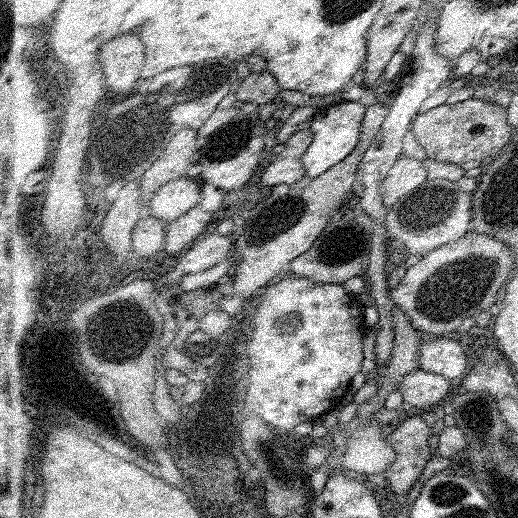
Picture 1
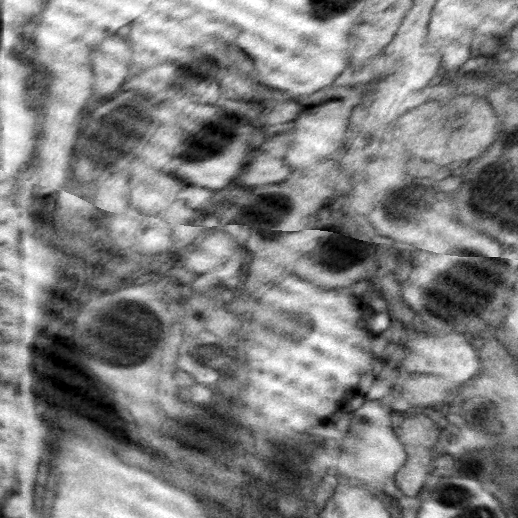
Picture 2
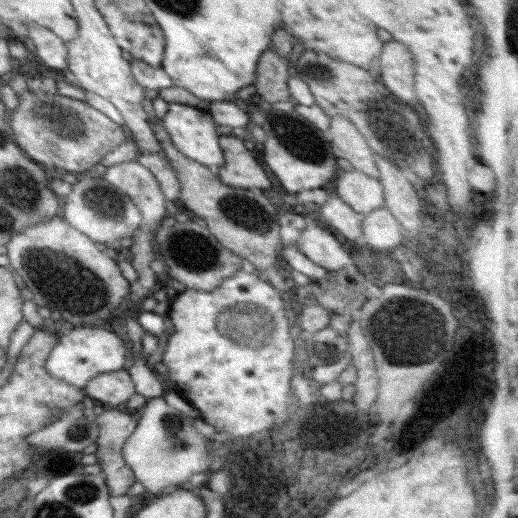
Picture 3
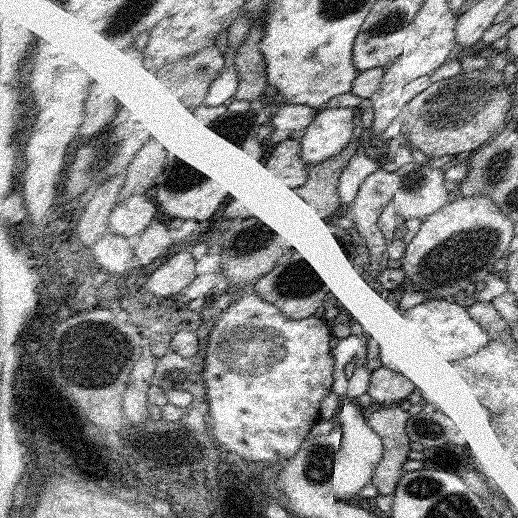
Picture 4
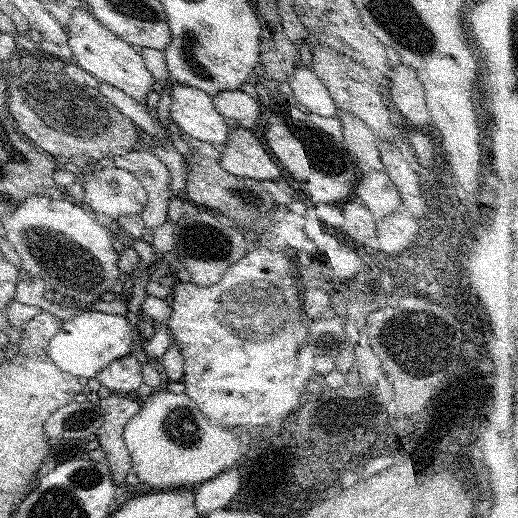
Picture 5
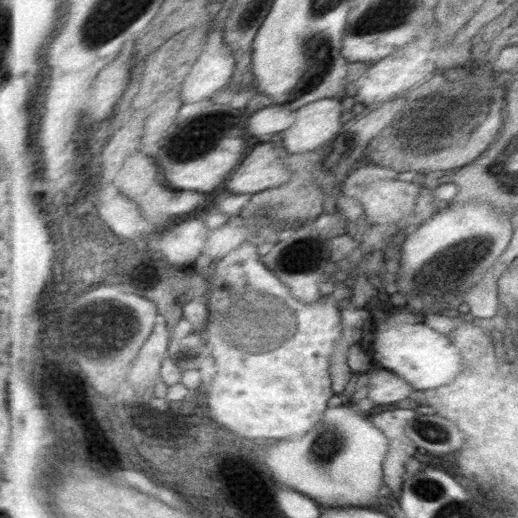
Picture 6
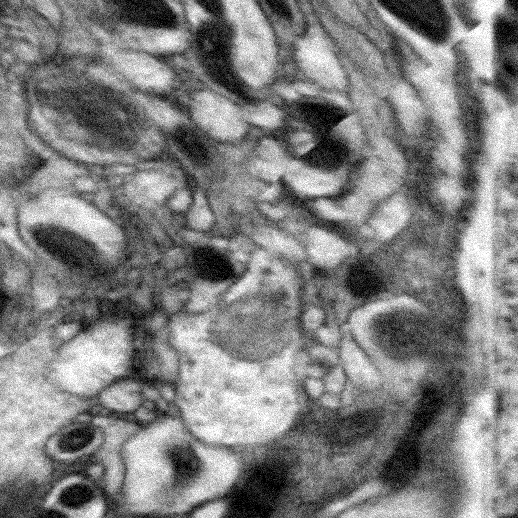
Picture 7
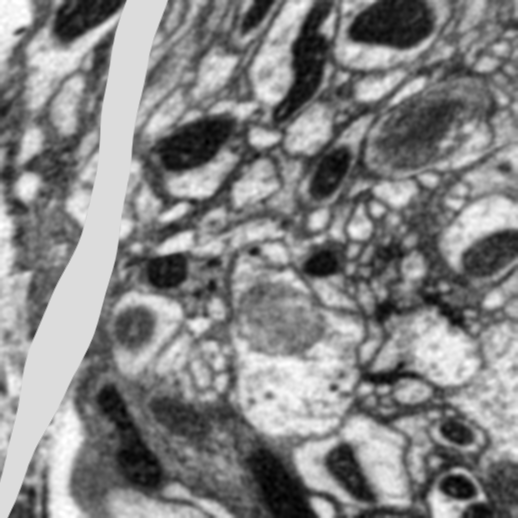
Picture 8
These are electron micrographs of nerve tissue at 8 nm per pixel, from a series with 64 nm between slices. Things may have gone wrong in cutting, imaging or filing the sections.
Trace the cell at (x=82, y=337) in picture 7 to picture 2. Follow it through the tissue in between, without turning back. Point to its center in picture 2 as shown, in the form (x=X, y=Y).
(x=448, y=355)

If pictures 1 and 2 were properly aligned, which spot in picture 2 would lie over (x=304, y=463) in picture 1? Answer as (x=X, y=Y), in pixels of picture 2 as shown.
(x=315, y=465)

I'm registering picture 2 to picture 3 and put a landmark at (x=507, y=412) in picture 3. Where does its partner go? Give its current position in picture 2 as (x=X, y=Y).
(x=21, y=414)

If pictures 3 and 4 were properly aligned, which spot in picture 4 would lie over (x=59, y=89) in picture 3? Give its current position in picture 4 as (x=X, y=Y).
(x=464, y=71)

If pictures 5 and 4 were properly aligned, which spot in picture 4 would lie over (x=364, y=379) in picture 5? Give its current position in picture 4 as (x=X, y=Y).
(x=139, y=414)

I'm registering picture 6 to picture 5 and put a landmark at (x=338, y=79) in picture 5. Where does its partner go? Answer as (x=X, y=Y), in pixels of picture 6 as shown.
(x=183, y=66)

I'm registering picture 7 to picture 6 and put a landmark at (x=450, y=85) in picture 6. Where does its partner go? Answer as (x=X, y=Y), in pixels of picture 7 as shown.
(x=78, y=77)

